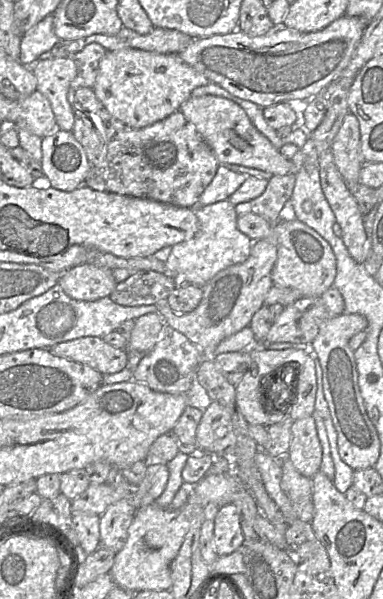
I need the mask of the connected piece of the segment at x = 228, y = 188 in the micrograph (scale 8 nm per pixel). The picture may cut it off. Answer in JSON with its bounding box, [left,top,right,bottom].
[190,164,250,211]

